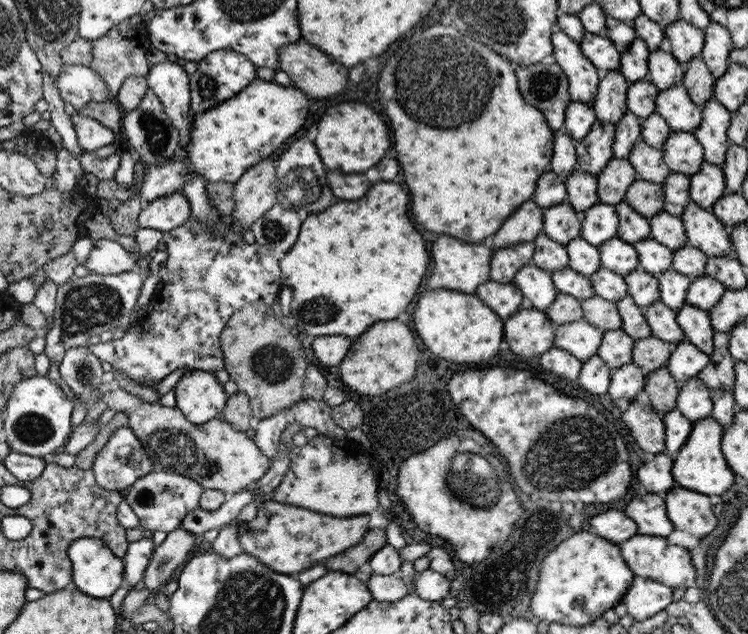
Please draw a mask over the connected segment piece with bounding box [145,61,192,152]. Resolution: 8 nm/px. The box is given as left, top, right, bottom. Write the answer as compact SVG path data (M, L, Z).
M177 62L151 65L146 76L147 86L163 104L171 124L177 128L178 151L188 146L191 128L188 74Z

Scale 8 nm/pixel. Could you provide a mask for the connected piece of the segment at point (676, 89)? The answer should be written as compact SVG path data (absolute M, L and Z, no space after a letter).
M675 84L667 90L658 90L655 113L675 132L692 133L701 122L701 108L691 102L681 84Z

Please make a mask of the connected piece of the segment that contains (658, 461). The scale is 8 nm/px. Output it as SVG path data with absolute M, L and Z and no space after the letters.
M661 452L653 456L652 460L644 461L637 469L637 482L647 493L663 495L671 489L675 482L671 474L672 456Z

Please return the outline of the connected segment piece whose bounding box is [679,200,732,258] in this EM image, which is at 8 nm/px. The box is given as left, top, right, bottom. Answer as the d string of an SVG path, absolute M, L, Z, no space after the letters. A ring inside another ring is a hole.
M687 202L683 210L682 221L685 236L689 245L701 250L705 256L721 258L723 254L732 254L732 244L729 238L729 229L711 212L696 206L695 202Z

